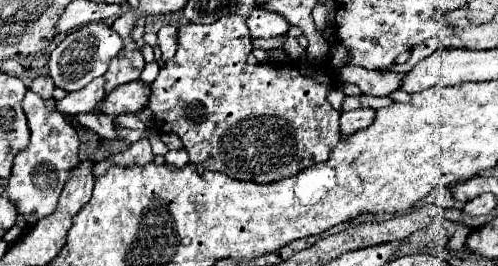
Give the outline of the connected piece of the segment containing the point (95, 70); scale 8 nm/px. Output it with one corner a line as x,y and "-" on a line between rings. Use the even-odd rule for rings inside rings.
93,22
87,24
75,32
71,32
51,54
49,58
49,76
53,78
57,88
63,88
67,92
75,92
85,88
91,80
103,76
109,68
109,62
121,52
123,48
123,40
121,36
103,22

